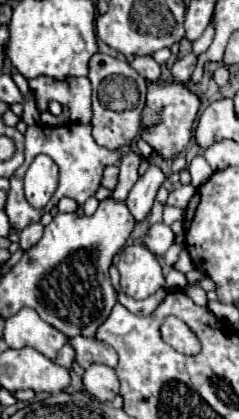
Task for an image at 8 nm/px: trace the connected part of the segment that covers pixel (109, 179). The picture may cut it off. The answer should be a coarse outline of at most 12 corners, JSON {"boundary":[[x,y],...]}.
{"boundary":[[109,165],[103,169],[101,185],[113,191],[117,185],[119,167]]}

